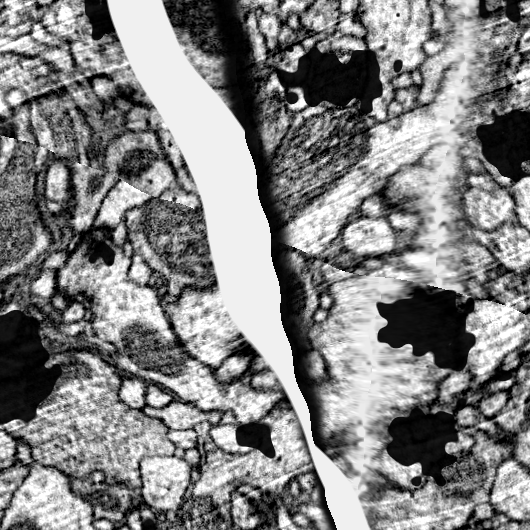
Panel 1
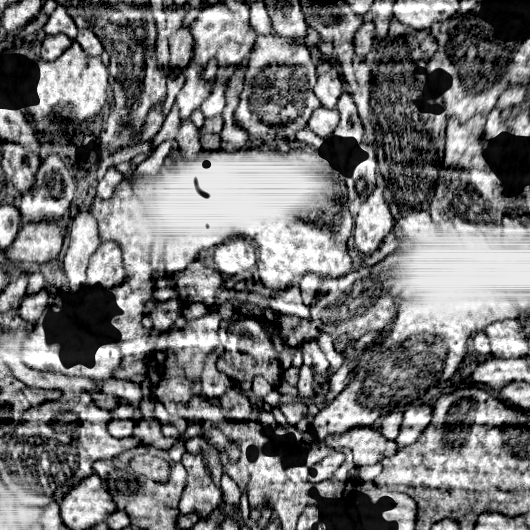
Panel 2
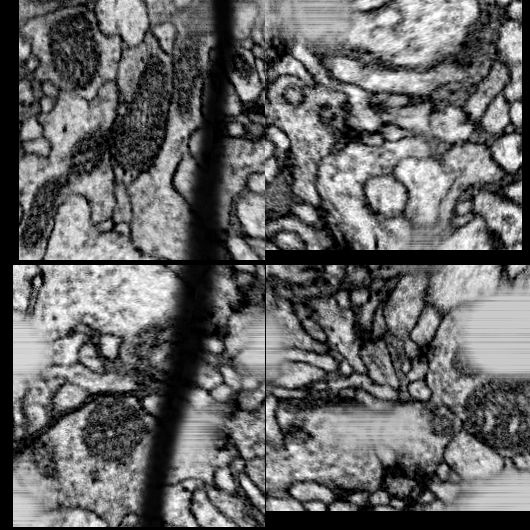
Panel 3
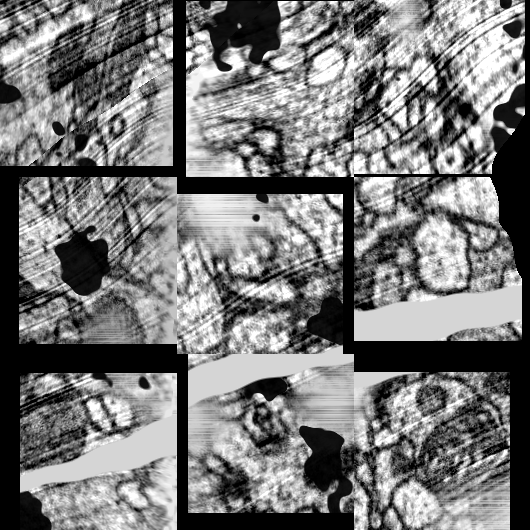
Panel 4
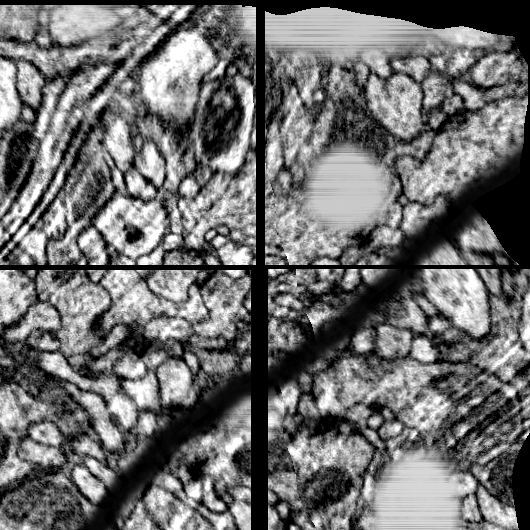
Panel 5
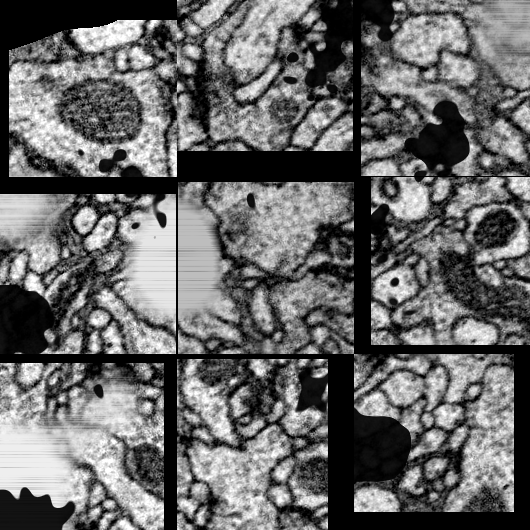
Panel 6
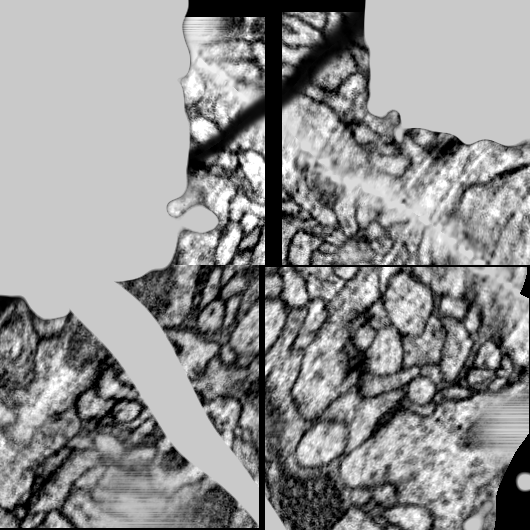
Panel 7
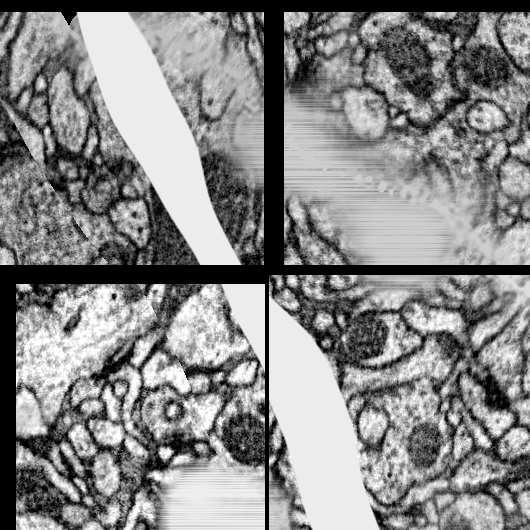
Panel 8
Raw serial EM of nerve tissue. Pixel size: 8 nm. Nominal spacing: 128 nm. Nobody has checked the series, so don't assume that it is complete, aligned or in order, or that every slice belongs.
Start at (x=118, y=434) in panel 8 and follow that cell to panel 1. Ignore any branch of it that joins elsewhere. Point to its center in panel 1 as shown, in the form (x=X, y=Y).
(x=156, y=397)

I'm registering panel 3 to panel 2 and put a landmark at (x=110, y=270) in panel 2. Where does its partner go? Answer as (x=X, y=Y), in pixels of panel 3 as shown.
(x=390, y=216)

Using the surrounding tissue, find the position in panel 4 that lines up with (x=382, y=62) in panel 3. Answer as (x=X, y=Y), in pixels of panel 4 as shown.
(x=374, y=22)

